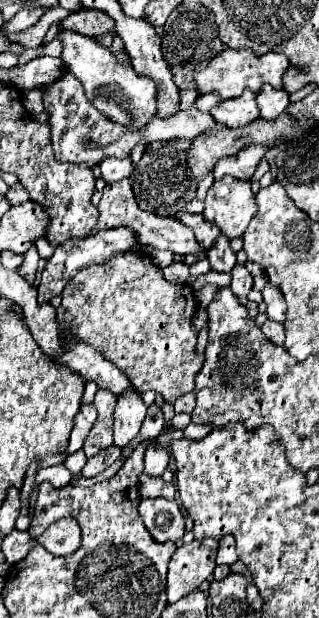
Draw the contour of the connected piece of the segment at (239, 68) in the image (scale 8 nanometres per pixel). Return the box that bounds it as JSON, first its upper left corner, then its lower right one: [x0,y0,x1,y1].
[195,47,293,99]

